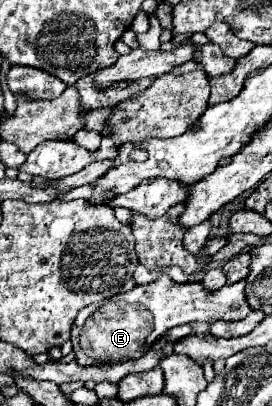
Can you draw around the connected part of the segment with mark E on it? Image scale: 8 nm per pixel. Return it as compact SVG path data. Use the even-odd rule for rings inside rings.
M162 274L156 282L150 282L144 286L134 286L130 292L120 292L100 304L90 304L78 312L78 316L72 324L72 346L74 346L74 354L78 358L78 364L80 366L102 366L102 364L116 364L116 362L140 358L170 328L180 326L180 324L190 324L194 320L206 322L206 324L216 322L216 320L242 320L252 312L252 308L246 302L246 296L244 296L244 286L246 286L246 282L240 280L232 286L224 286L222 290L210 294L210 292L204 292L204 288L198 282L178 284L178 282L172 282L166 274Z

